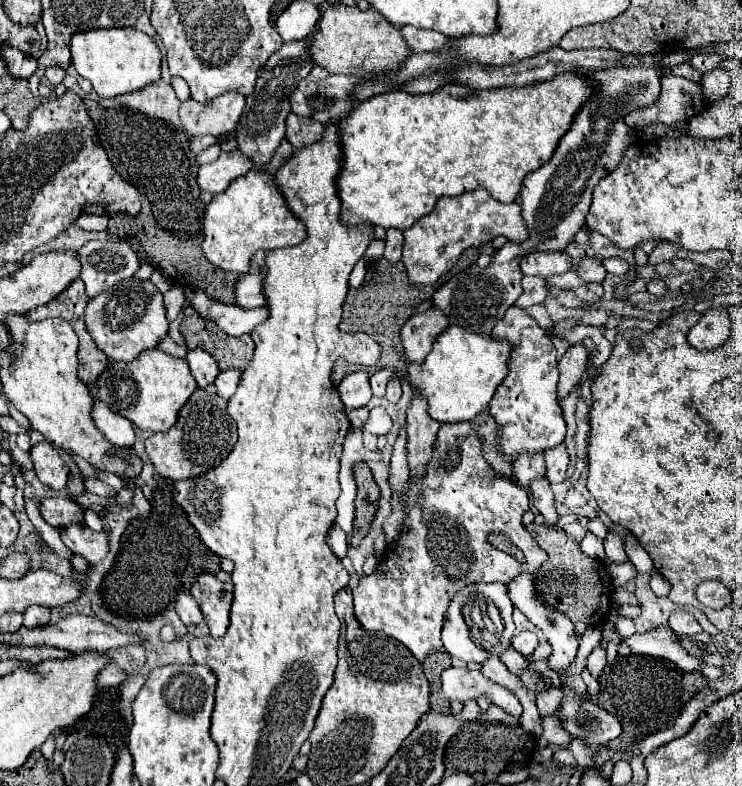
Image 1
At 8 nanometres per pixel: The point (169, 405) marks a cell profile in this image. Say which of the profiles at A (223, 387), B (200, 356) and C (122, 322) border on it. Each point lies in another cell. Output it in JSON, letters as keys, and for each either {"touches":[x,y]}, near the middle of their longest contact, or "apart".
{"A":"apart","B":{"touches":[191,373]},"C":{"touches":[134,358]}}

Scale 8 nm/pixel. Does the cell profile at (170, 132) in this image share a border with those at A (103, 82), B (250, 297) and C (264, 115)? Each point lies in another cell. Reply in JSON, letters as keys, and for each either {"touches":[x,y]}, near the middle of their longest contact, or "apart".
{"A":{"touches":[132,91]},"B":{"touches":[233,289]},"C":"apart"}

